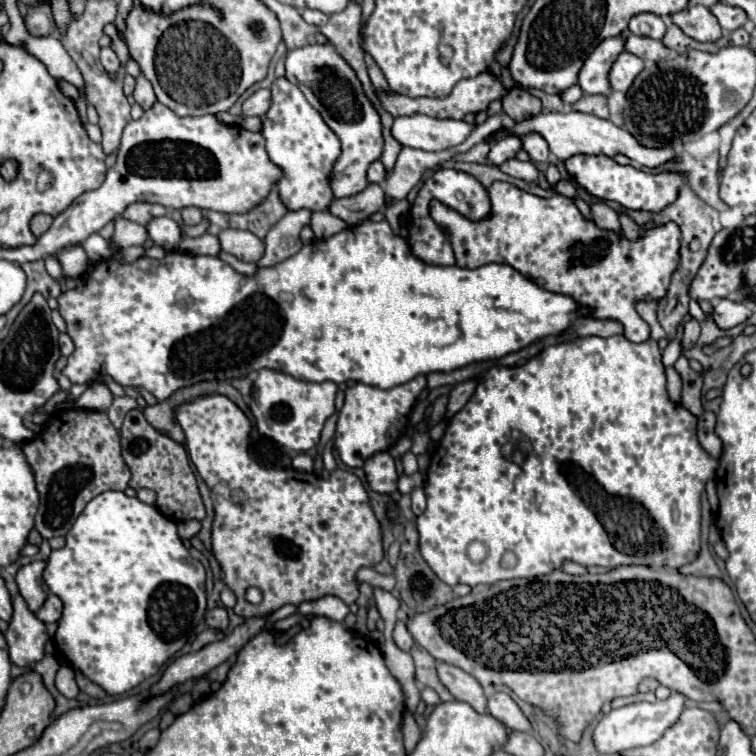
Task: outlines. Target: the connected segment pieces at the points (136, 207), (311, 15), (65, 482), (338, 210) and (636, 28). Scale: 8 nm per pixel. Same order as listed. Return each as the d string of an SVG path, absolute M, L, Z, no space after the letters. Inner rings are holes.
M136 202L136 204L130 204L126 210L124 210L124 218L132 220L132 222L138 222L142 226L146 226L152 218L158 218L158 216L164 216L166 214L166 208L160 206L160 204L148 204L148 202Z
M304 10L302 16L304 16L304 20L308 24L326 24L330 20L330 16L324 14L324 12L320 12L320 10Z
M82 408L52 412L44 430L34 440L22 444L22 450L36 474L36 488L40 492L36 530L46 540L66 536L92 498L106 490L126 490L130 482L130 470L122 464L118 430L106 412Z
M368 184L360 194L348 198L336 198L330 206L334 216L340 216L348 226L356 226L360 220L370 218L384 206L384 190L378 184Z
M642 12L642 14L636 14L632 20L630 20L630 26L628 30L632 34L638 34L638 36L648 36L648 38L656 38L660 40L666 32L666 24L660 16L652 14L652 12Z

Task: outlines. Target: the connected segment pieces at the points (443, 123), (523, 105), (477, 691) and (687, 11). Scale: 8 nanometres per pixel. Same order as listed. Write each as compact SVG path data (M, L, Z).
M424 114L400 116L394 120L392 126L392 134L402 146L420 148L428 152L458 146L470 136L472 130L474 124L466 120L438 120Z
M514 86L504 98L502 98L502 104L504 104L504 112L514 120L514 122L520 122L520 120L528 120L536 114L542 112L542 102L532 96L528 90L520 88L520 86Z
M438 662L436 672L438 672L440 682L448 688L448 692L456 700L468 702L480 714L486 712L486 694L474 676L470 676L464 670L460 670L458 666L452 666L446 662Z
M688 6L682 12L670 16L676 26L682 28L684 34L698 42L712 42L722 36L722 28L718 20L706 6Z

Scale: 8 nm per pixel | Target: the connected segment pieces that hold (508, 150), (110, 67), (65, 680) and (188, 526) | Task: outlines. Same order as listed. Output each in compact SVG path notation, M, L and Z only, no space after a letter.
M508 134L508 136L504 136L504 138L500 138L500 140L496 140L496 142L492 144L492 150L490 150L490 154L488 154L488 162L500 166L504 160L514 158L520 148L522 148L520 136Z
M102 48L102 52L100 52L100 62L102 62L104 70L106 70L110 76L116 76L118 70L120 70L120 66L122 66L112 48Z
M68 664L60 666L60 670L56 674L56 688L66 698L76 698L78 696L80 690L78 690L78 686L74 682L74 670L72 670L72 666L68 666Z
M184 520L178 524L178 534L184 540L190 540L192 536L196 536L200 532L200 522L198 520Z

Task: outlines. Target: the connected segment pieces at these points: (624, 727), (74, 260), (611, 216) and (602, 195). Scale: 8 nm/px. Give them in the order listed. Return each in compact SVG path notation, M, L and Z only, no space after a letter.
M672 694L666 700L658 700L654 704L650 702L640 702L640 704L630 704L622 706L616 710L610 710L608 714L602 716L598 726L592 732L594 746L600 754L612 754L612 752L622 752L628 748L638 748L638 746L648 746L656 742L666 728L670 728L678 718L684 708L684 696L682 694Z
M72 246L72 248L64 248L62 252L56 254L62 272L70 278L78 278L80 274L84 274L84 270L88 268L88 258L82 246Z
M592 202L590 204L590 210L592 210L592 220L600 226L600 228L606 228L606 230L620 230L620 222L618 222L618 214L606 204L606 202Z
M572 156L566 160L566 170L580 186L584 186L592 196L600 200L616 200L630 210L662 210L676 200L684 176L676 172L650 174L636 170L632 166L620 166L608 156Z

